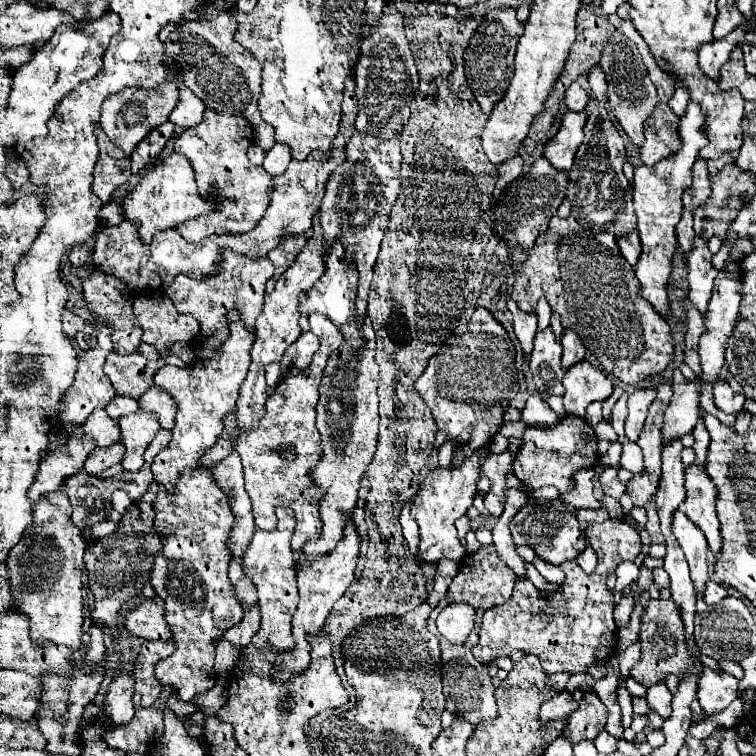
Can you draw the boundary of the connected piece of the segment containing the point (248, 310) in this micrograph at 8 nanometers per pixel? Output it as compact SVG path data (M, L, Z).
M224 250L222 252L222 262L218 264L216 272L204 280L194 280L186 274L178 274L174 282L168 286L168 296L174 302L178 312L188 312L200 322L200 334L194 338L192 348L196 350L196 358L204 360L204 356L210 356L216 348L224 342L228 334L228 322L226 322L226 312L238 308L240 318L244 320L250 330L254 330L254 322L258 314L262 312L264 306L264 286L274 274L274 264L268 258L248 258L244 254Z

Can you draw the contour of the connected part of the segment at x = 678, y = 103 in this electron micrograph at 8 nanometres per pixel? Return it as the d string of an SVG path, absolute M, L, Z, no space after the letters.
M676 84L676 92L674 92L674 96L672 96L672 100L668 102L668 106L672 108L672 112L678 116L678 118L682 118L684 114L686 114L686 106L688 106L688 94L686 94L686 90L682 90L682 86L678 86Z

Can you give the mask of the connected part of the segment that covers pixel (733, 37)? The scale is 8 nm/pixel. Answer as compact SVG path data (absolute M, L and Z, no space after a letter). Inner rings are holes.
M750 20L746 26L740 26L736 28L734 32L730 32L726 38L722 40L716 40L712 44L704 44L700 50L698 50L698 58L700 58L700 66L702 70L706 70L706 74L710 74L714 80L718 80L718 70L720 66L728 60L730 56L730 50L736 48L736 44L744 38L744 34L748 30L754 28L754 20Z

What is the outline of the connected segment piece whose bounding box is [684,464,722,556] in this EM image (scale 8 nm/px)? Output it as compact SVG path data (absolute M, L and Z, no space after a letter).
M694 464L685 470L685 488L684 514L704 532L710 552L718 556L722 550L720 524L714 508L718 490L714 482L710 482L710 476L706 474L706 470Z

